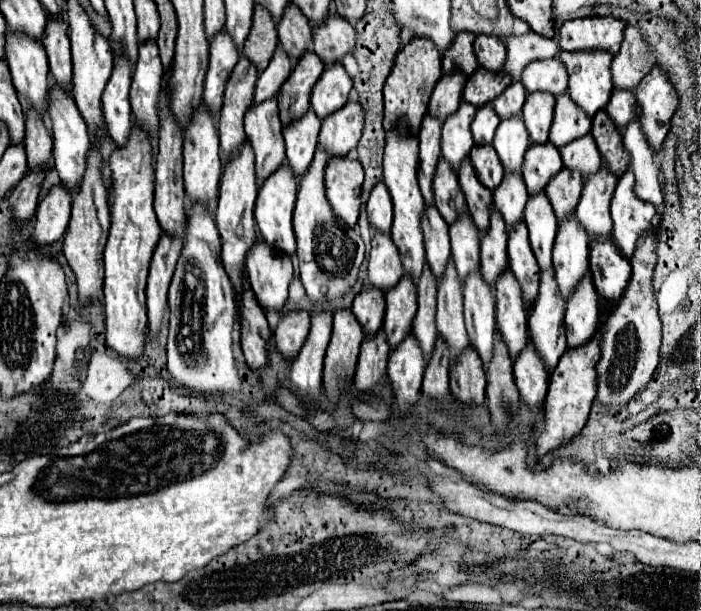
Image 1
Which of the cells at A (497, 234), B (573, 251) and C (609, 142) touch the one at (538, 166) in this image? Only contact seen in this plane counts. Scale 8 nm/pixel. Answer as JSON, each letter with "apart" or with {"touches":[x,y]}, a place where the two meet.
{"A":"apart","B":"apart","C":"apart"}

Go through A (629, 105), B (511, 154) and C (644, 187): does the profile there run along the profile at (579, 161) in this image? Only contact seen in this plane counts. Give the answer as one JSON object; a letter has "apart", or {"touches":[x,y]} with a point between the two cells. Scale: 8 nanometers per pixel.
{"A":"apart","B":"apart","C":"apart"}

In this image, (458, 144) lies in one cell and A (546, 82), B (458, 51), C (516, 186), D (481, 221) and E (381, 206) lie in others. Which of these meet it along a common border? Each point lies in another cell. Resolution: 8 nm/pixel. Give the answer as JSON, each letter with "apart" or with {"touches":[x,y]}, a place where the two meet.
{"A":"apart","B":"apart","C":"apart","D":{"touches":[462,163]},"E":"apart"}

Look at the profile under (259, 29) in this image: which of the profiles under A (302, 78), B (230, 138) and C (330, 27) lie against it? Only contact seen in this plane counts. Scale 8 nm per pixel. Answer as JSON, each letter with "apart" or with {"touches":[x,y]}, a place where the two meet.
{"A":"apart","B":{"touches":[251,62]},"C":"apart"}

